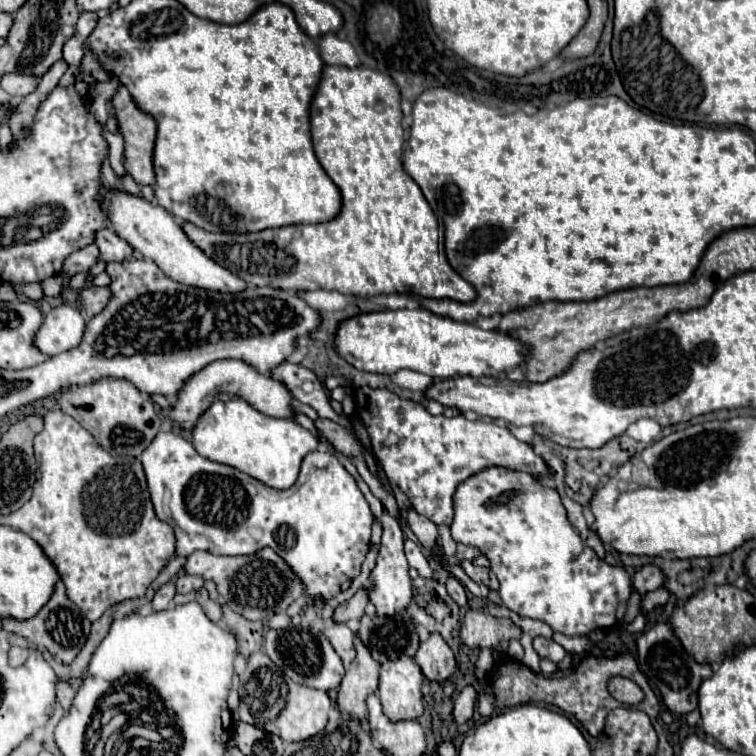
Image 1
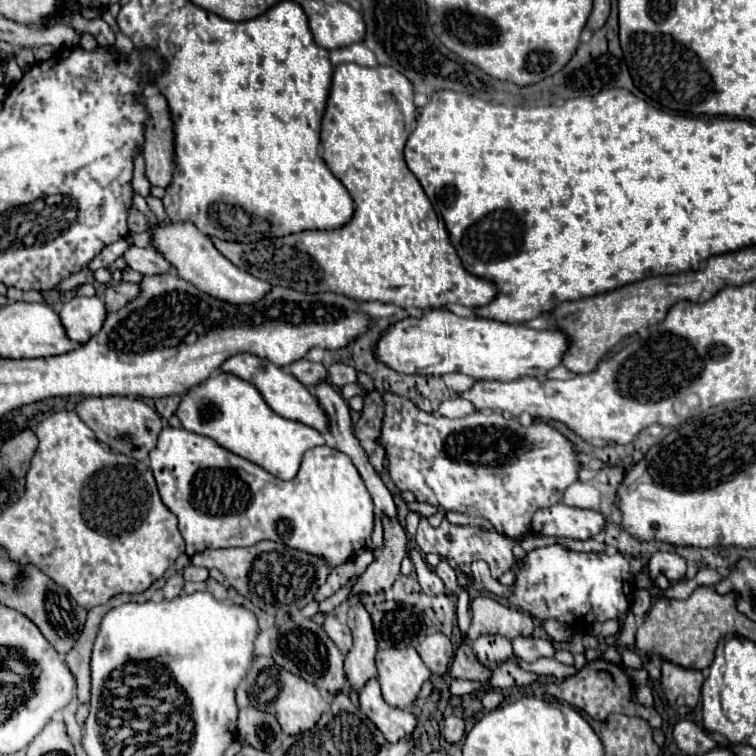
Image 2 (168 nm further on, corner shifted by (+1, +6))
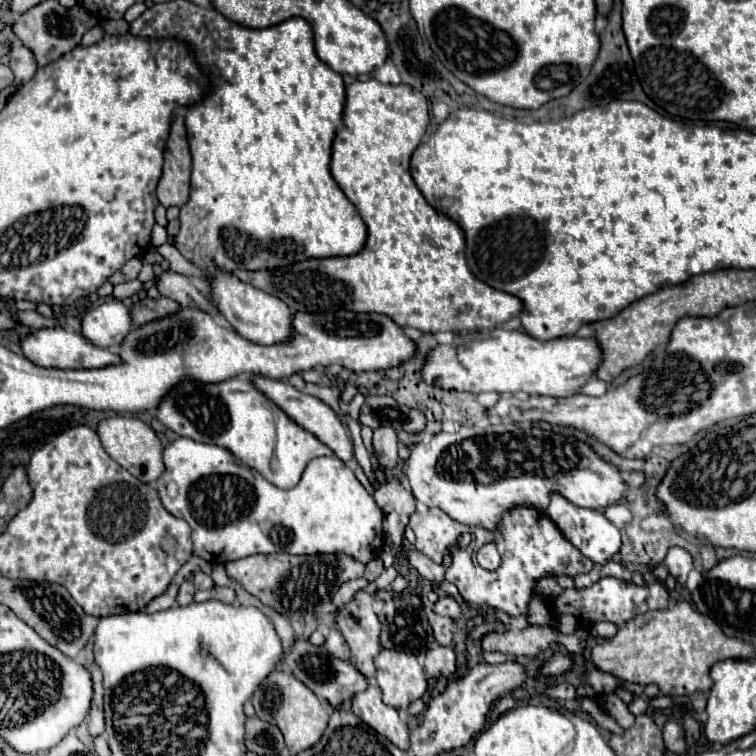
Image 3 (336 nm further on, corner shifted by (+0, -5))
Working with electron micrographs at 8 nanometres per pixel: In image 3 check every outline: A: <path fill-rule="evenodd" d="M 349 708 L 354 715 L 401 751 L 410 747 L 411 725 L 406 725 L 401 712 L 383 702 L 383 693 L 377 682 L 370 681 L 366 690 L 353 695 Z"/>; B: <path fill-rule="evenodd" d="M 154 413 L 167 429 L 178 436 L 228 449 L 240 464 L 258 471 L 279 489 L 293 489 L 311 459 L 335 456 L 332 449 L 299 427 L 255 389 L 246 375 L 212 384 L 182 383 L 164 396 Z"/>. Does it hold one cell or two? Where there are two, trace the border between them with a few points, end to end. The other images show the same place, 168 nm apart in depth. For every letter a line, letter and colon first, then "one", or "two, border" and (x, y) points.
A: one
B: one

